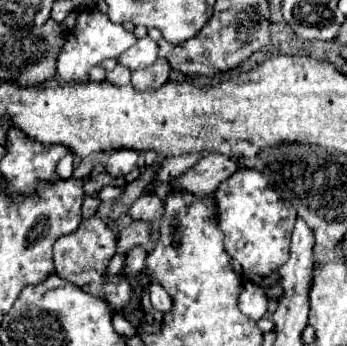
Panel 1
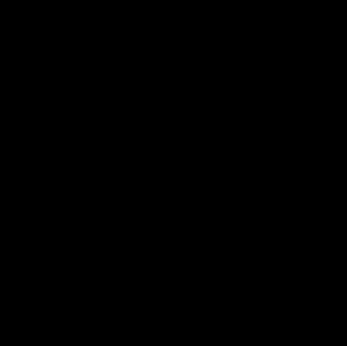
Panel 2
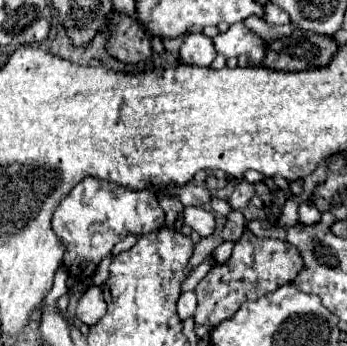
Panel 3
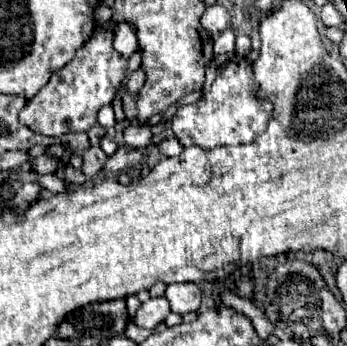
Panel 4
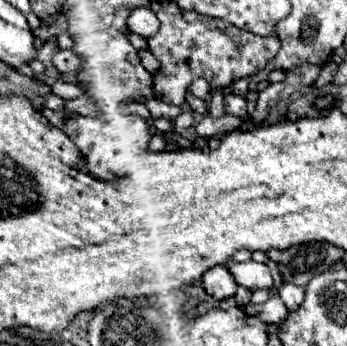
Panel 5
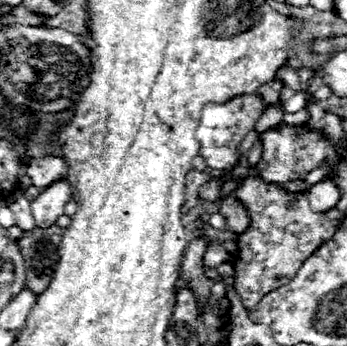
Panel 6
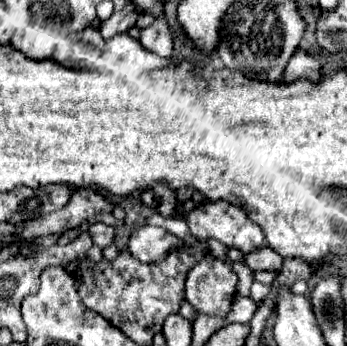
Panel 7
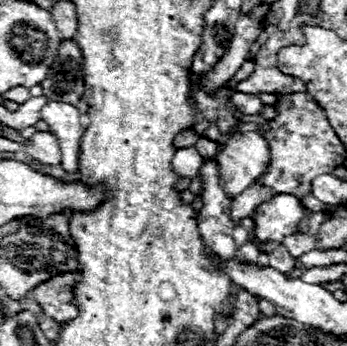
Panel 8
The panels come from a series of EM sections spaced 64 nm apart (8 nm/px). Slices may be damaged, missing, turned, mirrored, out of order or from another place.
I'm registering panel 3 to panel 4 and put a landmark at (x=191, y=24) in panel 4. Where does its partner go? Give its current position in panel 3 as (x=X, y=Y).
(x=116, y=312)

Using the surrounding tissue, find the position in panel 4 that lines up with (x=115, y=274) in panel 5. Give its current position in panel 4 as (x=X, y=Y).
(x=271, y=226)

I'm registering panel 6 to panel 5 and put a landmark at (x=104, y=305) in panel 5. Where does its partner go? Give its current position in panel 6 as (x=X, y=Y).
(x=81, y=61)

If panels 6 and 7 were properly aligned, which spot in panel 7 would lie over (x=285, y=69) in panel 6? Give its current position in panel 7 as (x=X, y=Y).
(x=296, y=274)

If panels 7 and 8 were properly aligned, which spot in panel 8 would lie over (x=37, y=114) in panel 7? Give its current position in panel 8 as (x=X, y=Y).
(x=128, y=24)

